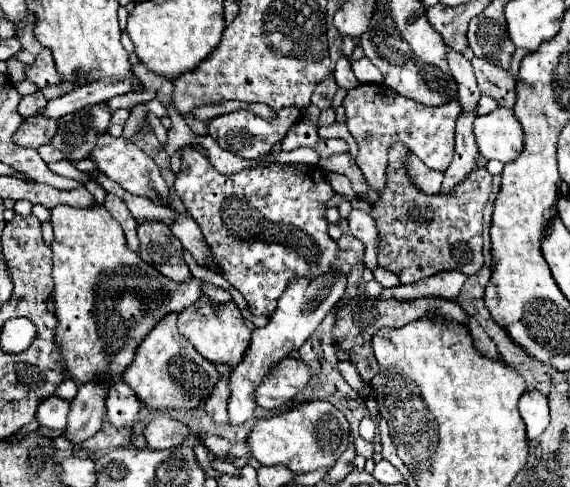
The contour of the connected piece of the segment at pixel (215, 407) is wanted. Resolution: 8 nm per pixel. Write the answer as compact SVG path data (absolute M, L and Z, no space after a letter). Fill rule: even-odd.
M216 366L218 374L220 374L220 382L216 384L216 390L212 390L212 398L208 398L204 410L206 414L216 422L216 424L226 424L228 416L226 416L226 400L228 400L228 374L232 370L228 370L228 366Z

